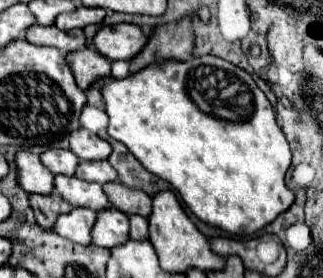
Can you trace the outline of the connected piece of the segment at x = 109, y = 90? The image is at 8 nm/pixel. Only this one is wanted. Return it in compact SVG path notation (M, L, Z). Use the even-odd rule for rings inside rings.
M205 55L205 57L195 57L191 61L179 61L179 65L163 65L163 69L143 69L143 73L135 73L135 77L111 79L107 85L103 85L101 93L103 93L105 105L107 105L107 115L109 115L109 127L107 127L109 137L121 141L149 173L165 179L181 195L181 199L191 209L191 213L197 219L201 219L203 223L219 227L225 233L235 235L235 237L249 237L255 231L269 225L271 221L275 221L277 215L285 213L293 205L295 195L285 185L285 173L291 167L289 143L287 143L281 127L275 123L275 113L273 113L271 103L267 101L267 97L255 85L253 77L247 71L243 71L243 69L239 69L239 67L219 59L219 57L207 57Z

